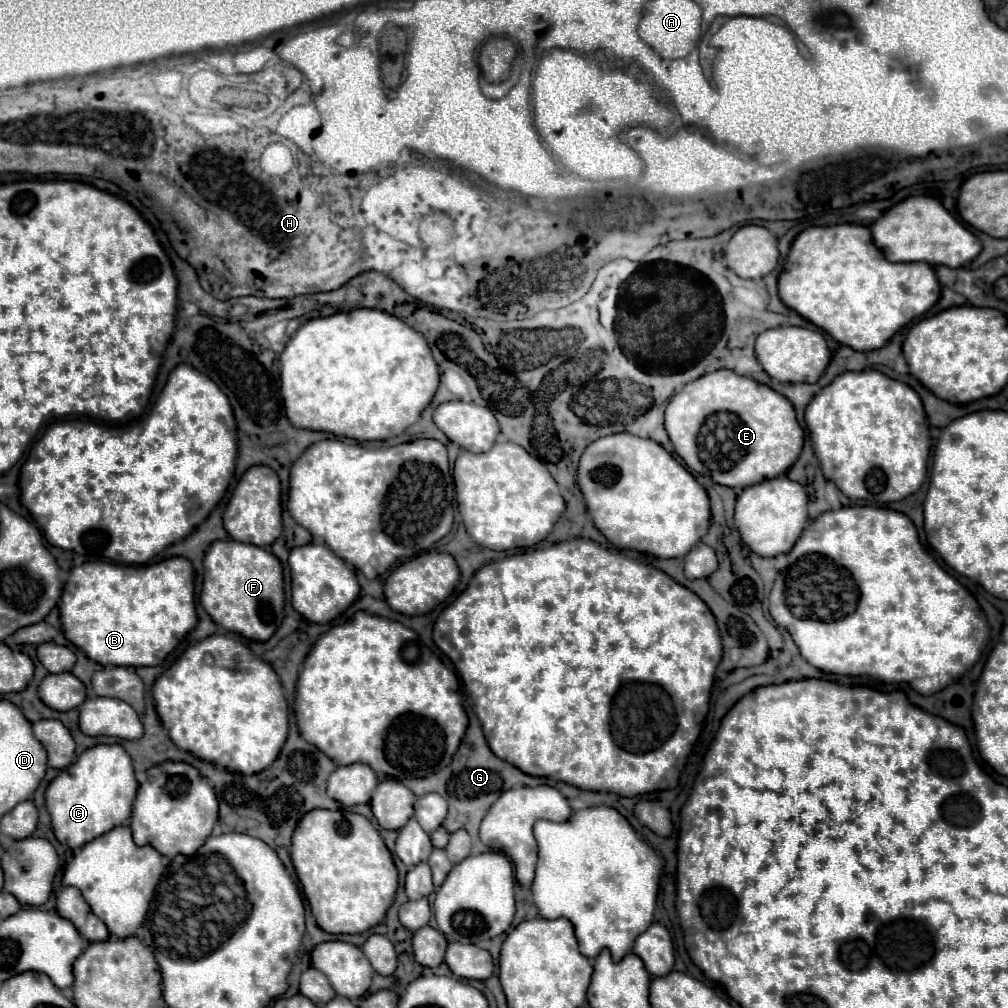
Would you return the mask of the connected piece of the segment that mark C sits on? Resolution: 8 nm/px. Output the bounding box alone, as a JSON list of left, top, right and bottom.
[46,744,138,848]

